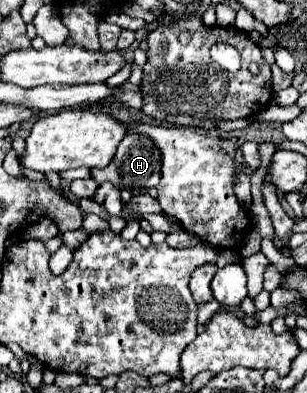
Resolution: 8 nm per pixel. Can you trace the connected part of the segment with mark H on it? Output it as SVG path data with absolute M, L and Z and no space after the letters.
M126 134L108 168L90 170L90 176L98 184L112 182L116 188L128 188L132 192L152 188L160 180L160 154L148 138Z

